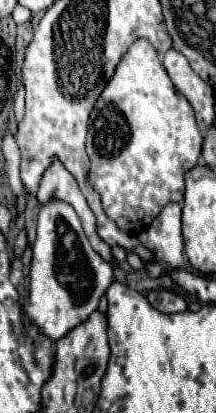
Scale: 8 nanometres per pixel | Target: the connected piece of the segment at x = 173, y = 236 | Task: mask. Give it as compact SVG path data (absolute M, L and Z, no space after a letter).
M167 204L163 212L139 234L139 242L157 254L157 262L145 262L145 272L151 278L169 274L177 266L185 266L183 236L181 236L181 206Z

